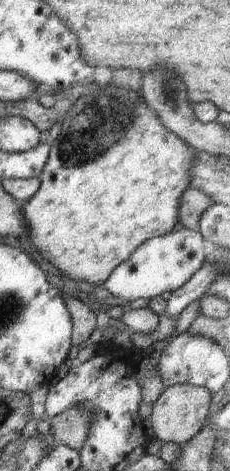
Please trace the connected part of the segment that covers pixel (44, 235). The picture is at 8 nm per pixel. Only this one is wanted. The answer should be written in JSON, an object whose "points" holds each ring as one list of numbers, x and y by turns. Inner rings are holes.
{"points":[[113,84,91,85,88,91,73,103,60,125,61,135,50,146,47,163,39,177,41,182,39,191,22,208,26,224,30,229,27,235,33,236,33,246,36,248,35,255,46,267,60,276,68,276,71,280,77,282,80,287,103,286,111,272,123,262,127,263,129,258,137,251,137,248,140,248,147,240,164,236,173,231,175,224,179,221,178,208,182,202,182,195,190,187,189,170,196,162,197,151,179,136,172,135,170,131,166,130,161,120,144,102,144,98,139,93]]}

